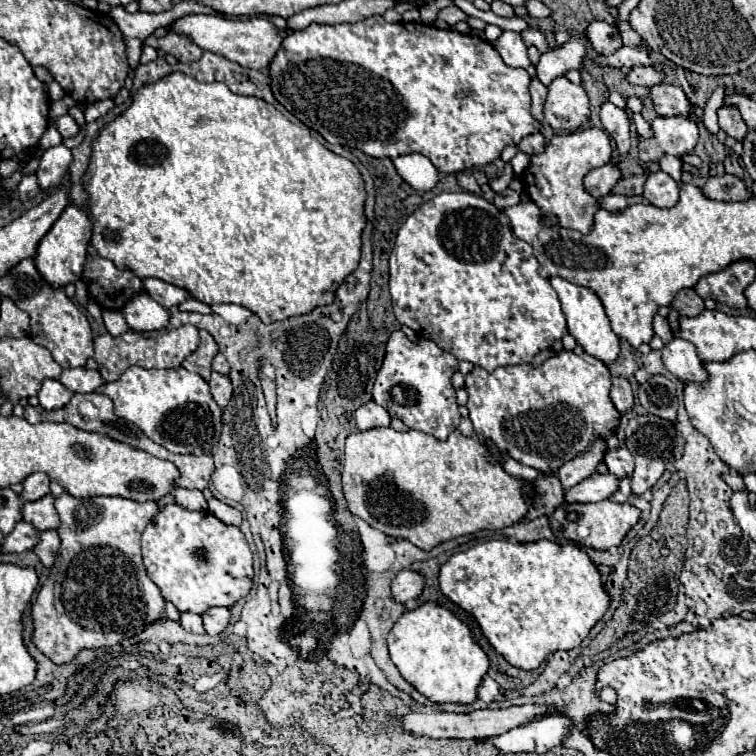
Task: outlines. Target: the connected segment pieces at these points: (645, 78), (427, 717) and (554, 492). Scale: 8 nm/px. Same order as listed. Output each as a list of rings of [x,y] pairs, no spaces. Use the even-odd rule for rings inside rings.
[[[635,66],[627,74],[629,84],[639,84],[639,86],[655,86],[663,80],[663,74],[657,66]]]
[[[529,704],[529,706],[509,706],[499,710],[475,710],[469,714],[449,714],[449,712],[411,712],[403,718],[405,732],[415,736],[431,736],[431,738],[491,738],[517,728],[519,724],[531,724],[539,716],[553,714],[555,708],[547,704]]]
[[[543,476],[543,478],[535,480],[533,486],[539,490],[539,496],[531,502],[531,508],[525,518],[533,520],[539,516],[551,516],[555,512],[555,508],[565,504],[565,500],[563,500],[565,488],[559,484],[557,476]]]

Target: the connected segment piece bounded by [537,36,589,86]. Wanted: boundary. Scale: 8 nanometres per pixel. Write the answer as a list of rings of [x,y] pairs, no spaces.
[[[573,36],[563,46],[553,48],[547,54],[541,54],[537,64],[537,78],[549,86],[557,76],[569,70],[583,70],[587,58],[587,38]]]

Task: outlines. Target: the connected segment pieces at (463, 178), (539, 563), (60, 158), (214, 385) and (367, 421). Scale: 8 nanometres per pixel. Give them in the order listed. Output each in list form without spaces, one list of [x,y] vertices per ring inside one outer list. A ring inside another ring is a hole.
[[[459,172],[459,174],[457,174],[457,182],[459,182],[459,186],[461,186],[463,190],[473,192],[473,194],[481,194],[481,188],[479,188],[479,184],[475,182],[475,178],[473,178],[471,172]]]
[[[489,540],[465,552],[453,554],[441,566],[439,586],[447,598],[475,616],[493,648],[503,654],[511,666],[521,670],[535,670],[547,654],[557,650],[567,652],[581,646],[611,604],[591,556],[573,542],[557,544],[551,540],[537,540],[521,544],[509,540]]]
[[[65,144],[47,148],[41,156],[41,164],[37,170],[37,180],[41,188],[57,188],[63,180],[63,174],[69,170],[73,162],[73,154]]]
[[[213,372],[211,374],[211,380],[209,380],[209,386],[211,386],[211,394],[215,398],[215,402],[225,408],[227,402],[231,400],[231,394],[233,394],[233,384],[231,384],[231,378],[229,376],[223,376],[219,372]]]
[[[367,402],[363,404],[357,412],[355,412],[355,420],[357,420],[357,428],[363,430],[371,430],[371,428],[379,428],[379,426],[389,426],[391,424],[391,416],[389,412],[375,404],[375,402]]]

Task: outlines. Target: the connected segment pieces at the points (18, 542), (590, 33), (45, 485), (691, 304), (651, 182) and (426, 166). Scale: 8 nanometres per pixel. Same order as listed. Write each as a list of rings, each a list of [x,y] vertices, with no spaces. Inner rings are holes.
[[[21,520],[17,522],[15,530],[5,536],[5,542],[1,546],[5,552],[25,552],[35,548],[35,544],[39,544],[39,532],[35,532],[31,524],[23,524]]]
[[[591,22],[587,28],[587,38],[591,42],[591,46],[599,52],[599,54],[611,54],[617,52],[623,42],[621,42],[621,34],[617,30],[617,26],[611,26],[607,22]]]
[[[35,472],[35,474],[27,476],[23,482],[23,500],[33,502],[33,500],[43,498],[45,494],[49,494],[49,484],[51,484],[51,480],[45,472]]]
[[[683,288],[675,294],[671,306],[681,314],[681,316],[697,316],[699,312],[705,310],[703,298],[693,290],[693,288]]]
[[[657,170],[647,178],[643,196],[657,208],[673,208],[679,202],[679,188],[681,182],[673,180],[667,172]]]
[[[407,154],[407,156],[397,156],[393,160],[397,172],[401,178],[411,184],[415,190],[431,190],[437,184],[437,168],[431,164],[429,158],[423,154]]]

